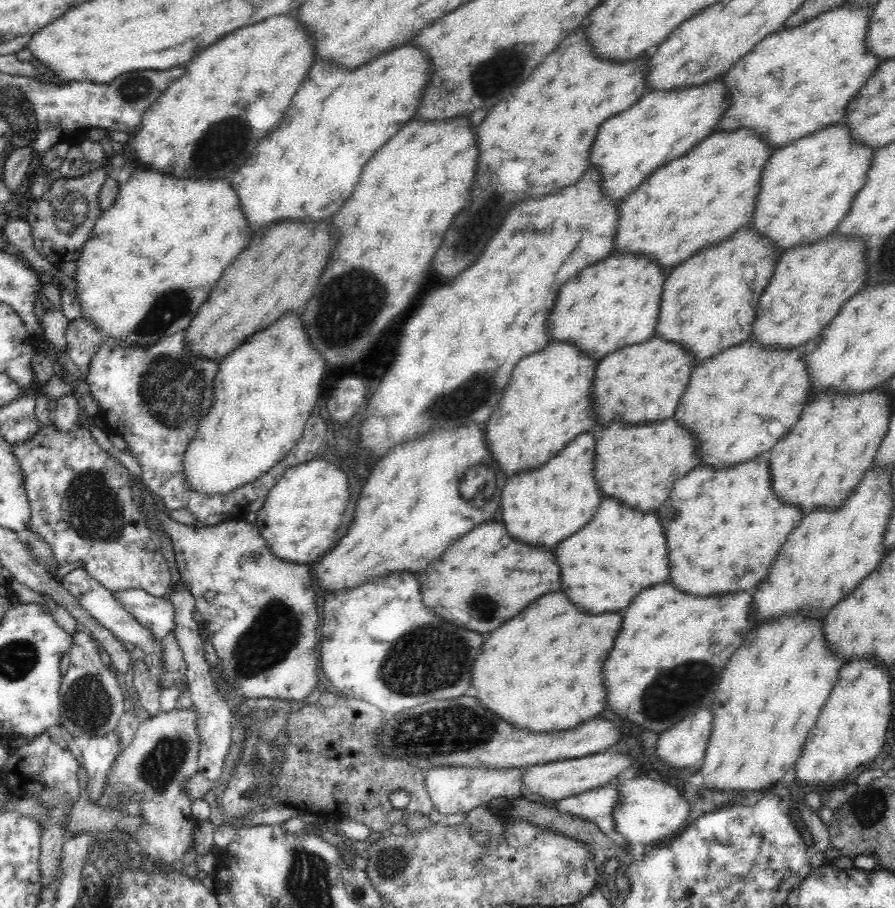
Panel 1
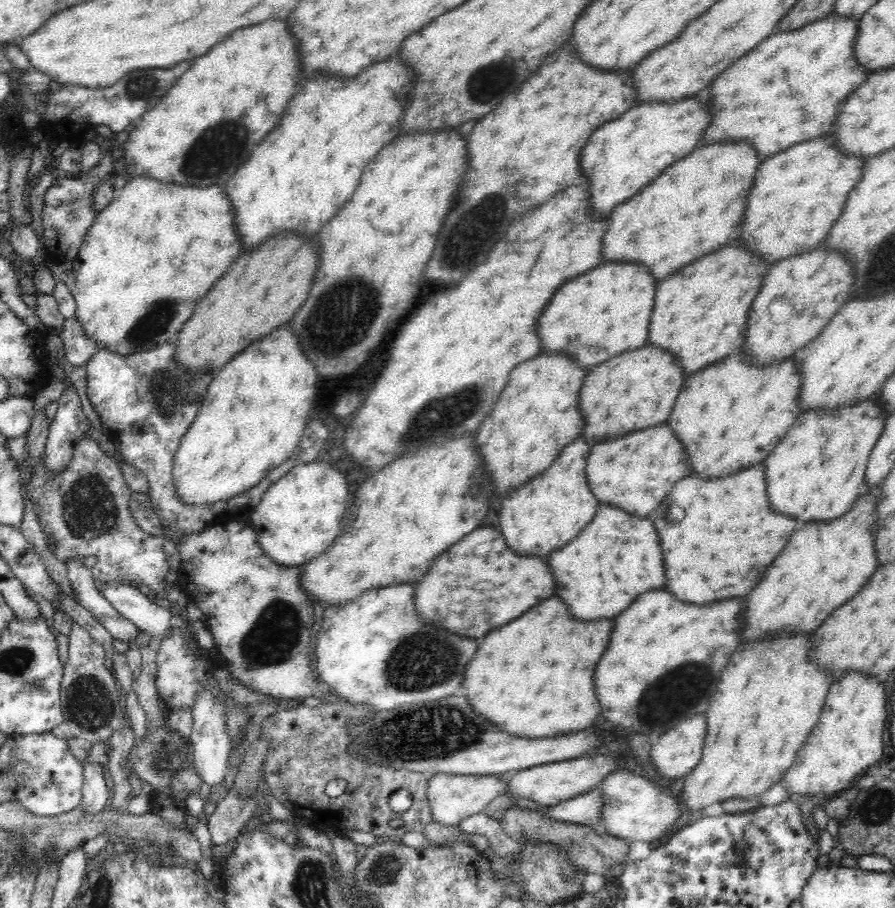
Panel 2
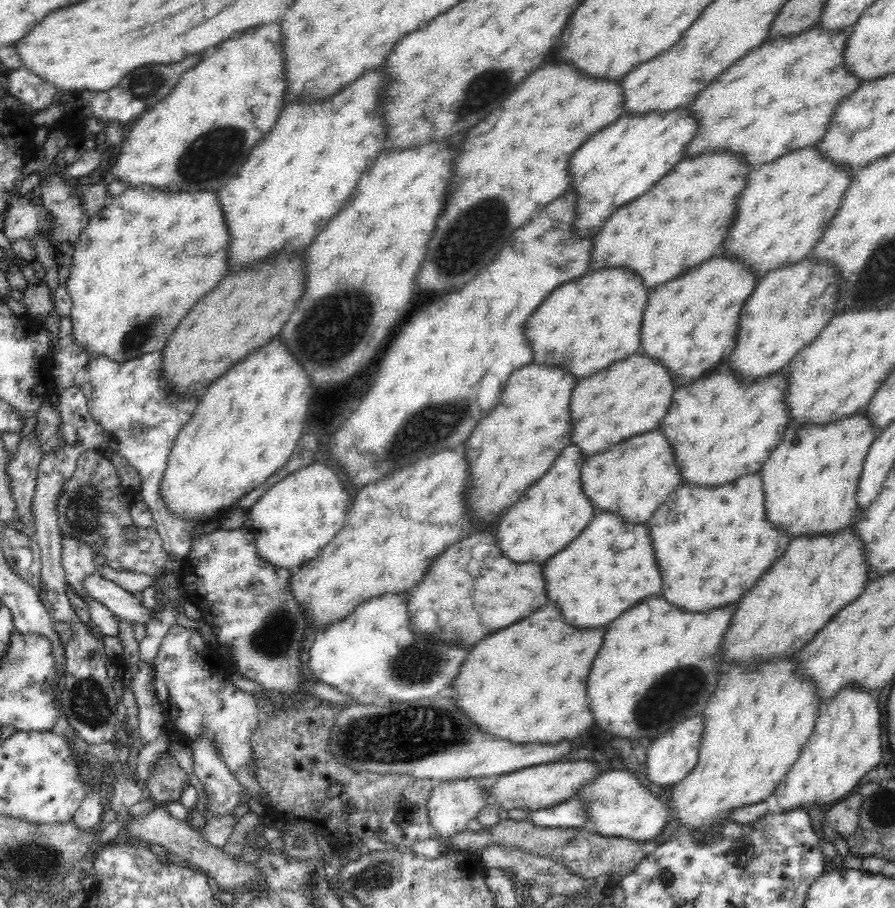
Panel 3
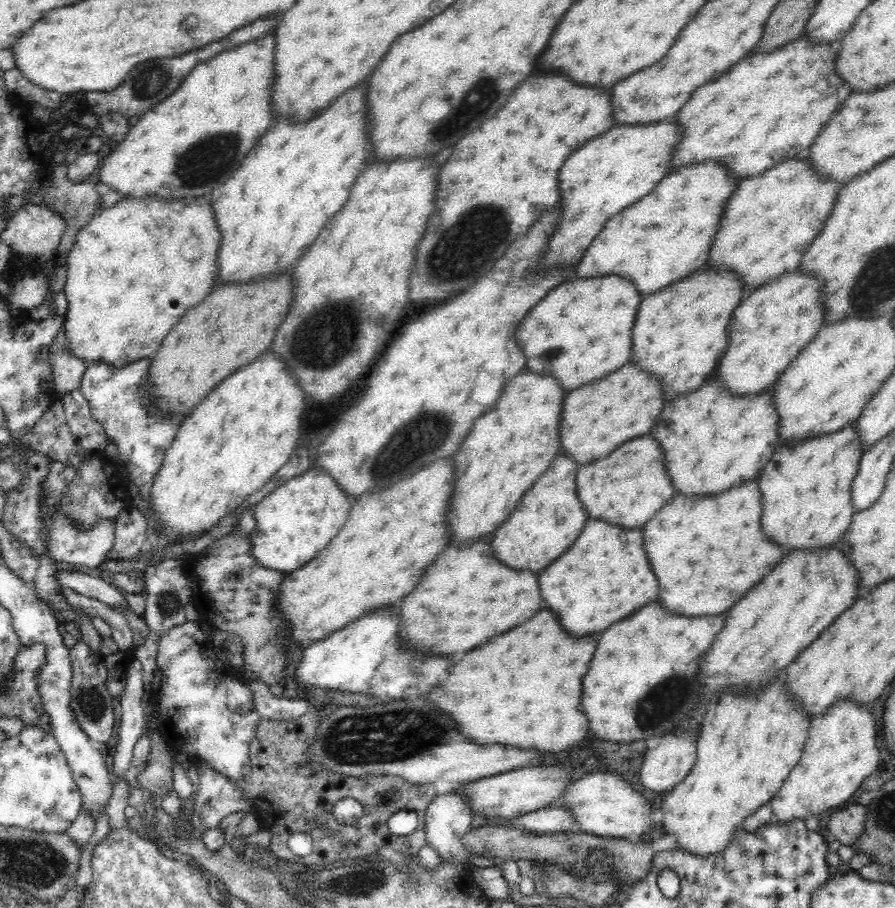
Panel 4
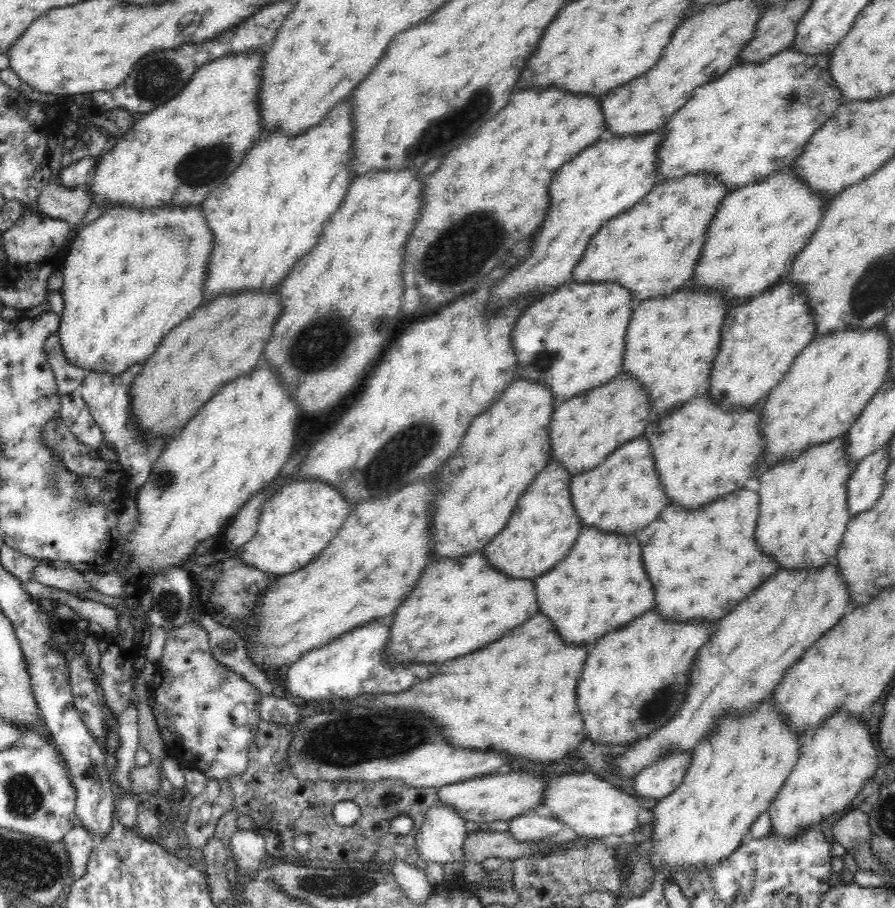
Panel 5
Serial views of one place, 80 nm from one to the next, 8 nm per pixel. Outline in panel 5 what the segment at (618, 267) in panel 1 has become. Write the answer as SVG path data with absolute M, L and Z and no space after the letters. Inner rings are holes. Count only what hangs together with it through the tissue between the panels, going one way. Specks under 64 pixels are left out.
M568 282L562 288L558 288L556 292L551 292L548 296L542 296L540 300L534 302L534 304L527 307L521 313L516 322L514 322L514 328L510 332L510 344L517 359L512 383L520 378L524 378L524 380L529 380L529 382L534 382L548 388L552 396L554 396L554 400L552 400L552 404L554 405L562 404L566 400L570 400L570 398L585 394L586 390L590 392L593 389L604 386L604 384L610 383L621 372L620 364L624 355L624 334L630 320L630 314L632 314L632 298L628 296L628 290L620 288L618 284L578 284L578 282Z

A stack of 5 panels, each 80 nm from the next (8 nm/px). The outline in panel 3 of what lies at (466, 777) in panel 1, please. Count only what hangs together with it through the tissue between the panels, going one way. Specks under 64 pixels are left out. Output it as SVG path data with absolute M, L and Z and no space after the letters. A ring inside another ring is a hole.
M477 779L444 781L440 786L431 790L427 802L428 821L431 824L431 834L438 837L438 841L450 841L459 832L467 829L470 820L474 819L480 809L487 804L487 782Z

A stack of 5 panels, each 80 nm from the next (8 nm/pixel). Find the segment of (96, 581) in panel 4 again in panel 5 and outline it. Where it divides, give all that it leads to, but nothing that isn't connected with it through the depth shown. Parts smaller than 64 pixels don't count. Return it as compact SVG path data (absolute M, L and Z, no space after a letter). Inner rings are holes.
M50 561L42 562L34 566L31 578L38 583L69 593L84 592L90 590L84 581L82 573L69 566L53 563Z

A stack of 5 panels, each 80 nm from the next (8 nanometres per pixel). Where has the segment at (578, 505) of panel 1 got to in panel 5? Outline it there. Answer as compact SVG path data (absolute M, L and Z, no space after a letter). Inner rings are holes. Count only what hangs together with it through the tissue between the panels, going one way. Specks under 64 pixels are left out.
M552 461L528 484L511 512L506 528L484 548L484 556L494 570L518 580L534 580L564 560L582 528L580 518L572 510L568 482L570 475L564 467Z

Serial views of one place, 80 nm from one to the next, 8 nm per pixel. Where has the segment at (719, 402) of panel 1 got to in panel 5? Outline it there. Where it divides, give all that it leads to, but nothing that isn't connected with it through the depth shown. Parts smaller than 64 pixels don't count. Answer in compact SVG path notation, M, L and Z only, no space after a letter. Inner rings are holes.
M708 394L695 396L690 402L676 406L668 411L662 418L654 418L654 428L646 428L642 437L648 440L652 449L654 469L662 483L668 504L680 505L684 510L698 510L706 504L720 500L746 487L753 480L754 470L758 470L758 454L762 452L762 437L760 437L761 415L760 408L740 409L739 411L726 411L720 407Z

